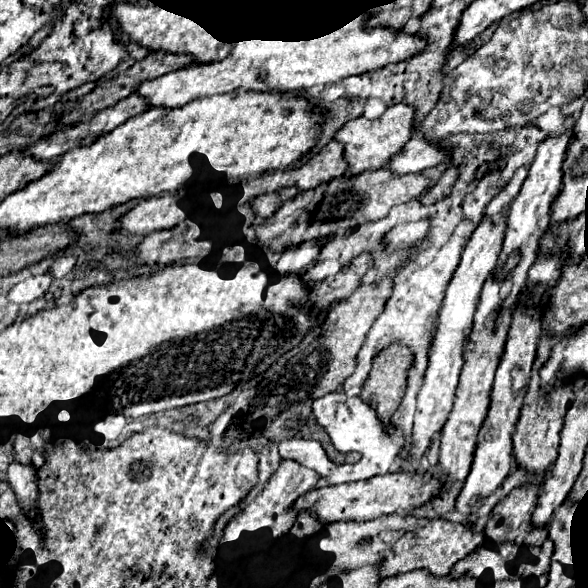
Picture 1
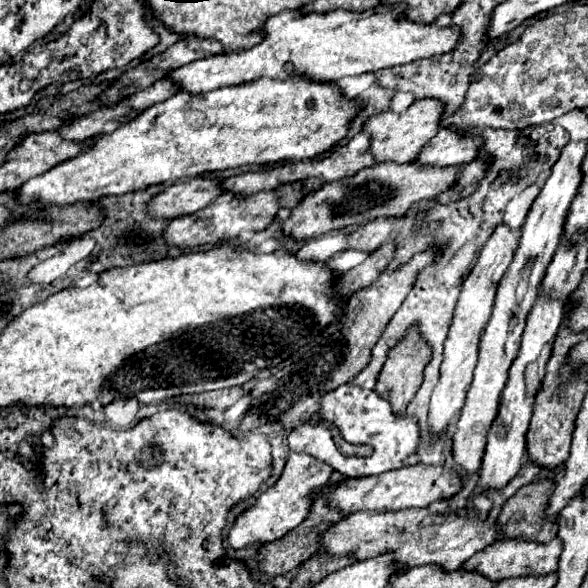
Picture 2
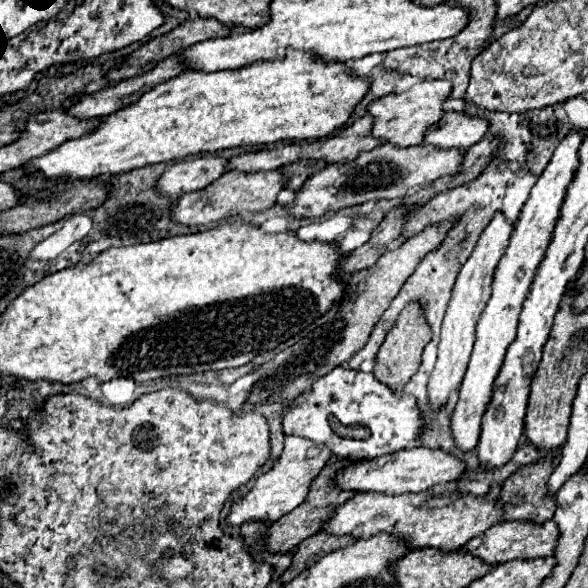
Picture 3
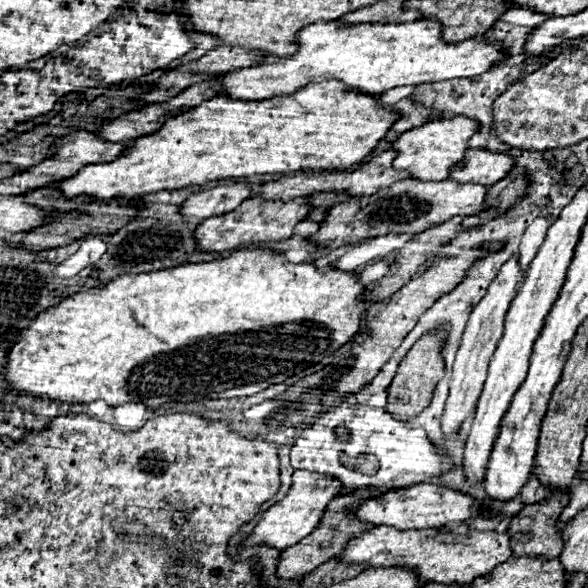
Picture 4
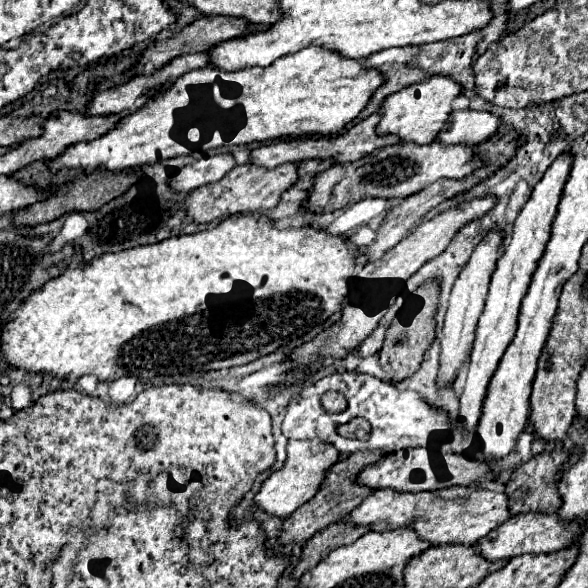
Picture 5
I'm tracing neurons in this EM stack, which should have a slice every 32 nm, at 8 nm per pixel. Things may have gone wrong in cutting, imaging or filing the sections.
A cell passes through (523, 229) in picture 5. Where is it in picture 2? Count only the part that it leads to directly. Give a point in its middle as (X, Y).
(544, 227)

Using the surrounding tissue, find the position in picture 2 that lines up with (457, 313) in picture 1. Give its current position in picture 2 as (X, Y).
(473, 310)

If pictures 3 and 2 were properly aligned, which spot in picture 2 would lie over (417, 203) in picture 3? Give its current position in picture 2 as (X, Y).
(418, 219)

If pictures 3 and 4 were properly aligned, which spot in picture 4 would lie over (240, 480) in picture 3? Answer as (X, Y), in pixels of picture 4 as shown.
(246, 509)

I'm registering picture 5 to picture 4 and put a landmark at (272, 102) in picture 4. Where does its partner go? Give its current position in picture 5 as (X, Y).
(251, 72)

